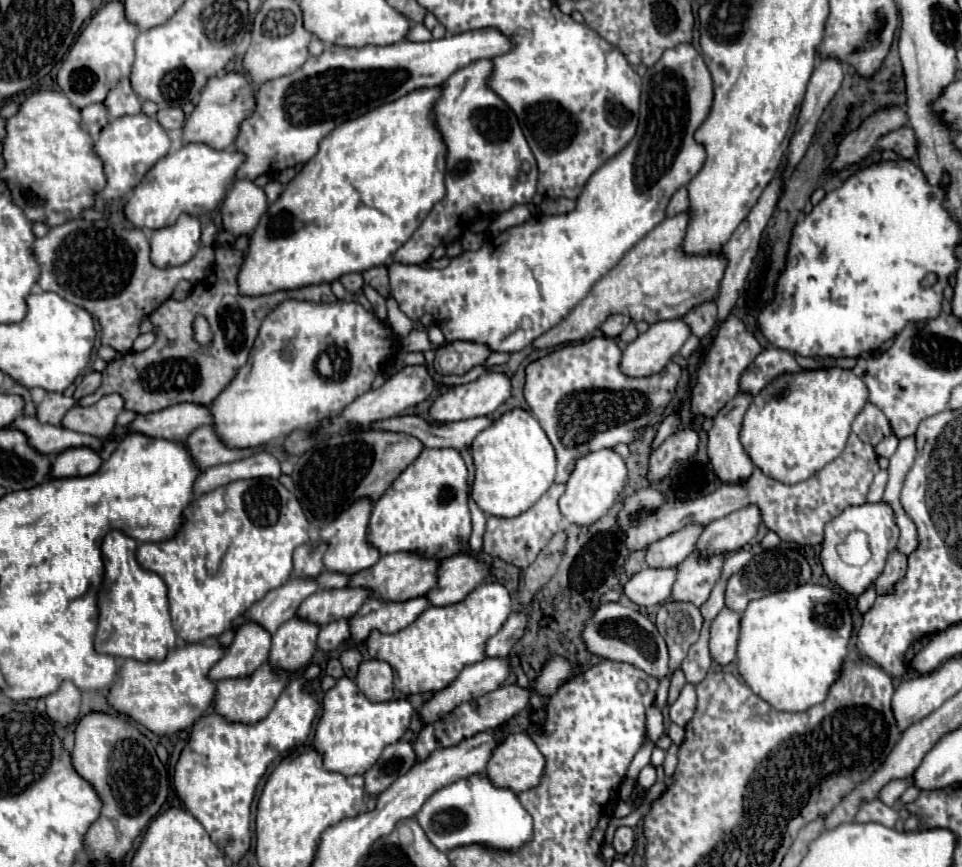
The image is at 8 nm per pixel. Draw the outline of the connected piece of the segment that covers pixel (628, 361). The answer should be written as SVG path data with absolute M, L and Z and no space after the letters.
M683 320L655 322L645 334L639 334L623 348L619 368L631 378L657 374L665 368L671 356L677 354L689 334L689 326Z

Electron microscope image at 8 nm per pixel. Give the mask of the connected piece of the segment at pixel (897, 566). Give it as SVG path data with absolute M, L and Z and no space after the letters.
M897 548L887 556L885 560L885 568L881 572L881 576L875 580L875 590L879 596L891 594L891 590L895 588L895 584L899 580L903 580L903 574L907 572L907 556L901 554Z

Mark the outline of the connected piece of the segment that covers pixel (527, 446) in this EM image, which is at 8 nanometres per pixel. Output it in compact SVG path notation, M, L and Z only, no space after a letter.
M511 410L483 430L469 448L475 464L471 498L487 516L515 518L527 512L555 482L555 452L533 414Z

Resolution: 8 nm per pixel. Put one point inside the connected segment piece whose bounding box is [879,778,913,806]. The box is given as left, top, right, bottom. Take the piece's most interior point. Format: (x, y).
(890, 794)

